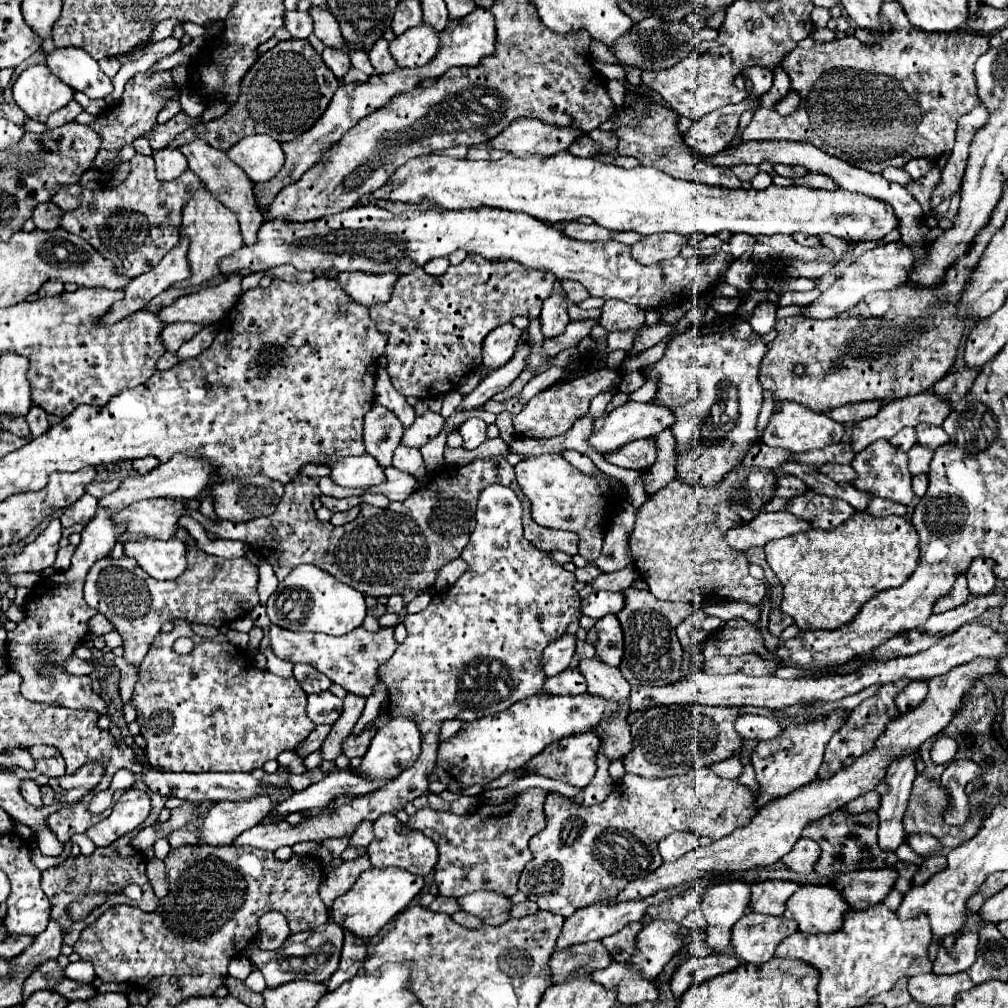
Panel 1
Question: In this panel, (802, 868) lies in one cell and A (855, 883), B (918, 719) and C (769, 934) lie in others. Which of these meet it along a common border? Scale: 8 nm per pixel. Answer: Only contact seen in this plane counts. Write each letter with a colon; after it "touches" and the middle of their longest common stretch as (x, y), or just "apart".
A: apart
B: touches (790, 849)
C: apart

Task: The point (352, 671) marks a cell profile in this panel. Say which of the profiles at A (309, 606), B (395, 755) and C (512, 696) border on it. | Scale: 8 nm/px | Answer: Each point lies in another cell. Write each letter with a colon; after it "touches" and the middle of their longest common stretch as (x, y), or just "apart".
A: touches (316, 632)
B: apart
C: touches (386, 661)

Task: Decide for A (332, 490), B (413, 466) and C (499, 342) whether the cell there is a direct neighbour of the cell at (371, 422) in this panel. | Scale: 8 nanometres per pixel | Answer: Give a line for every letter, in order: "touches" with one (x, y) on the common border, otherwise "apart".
A: apart
B: touches (393, 453)
C: apart

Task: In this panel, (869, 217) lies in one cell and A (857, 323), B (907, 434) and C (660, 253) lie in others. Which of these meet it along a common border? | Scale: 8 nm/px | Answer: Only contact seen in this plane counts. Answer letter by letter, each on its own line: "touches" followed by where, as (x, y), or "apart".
A: apart
B: apart
C: touches (666, 231)

